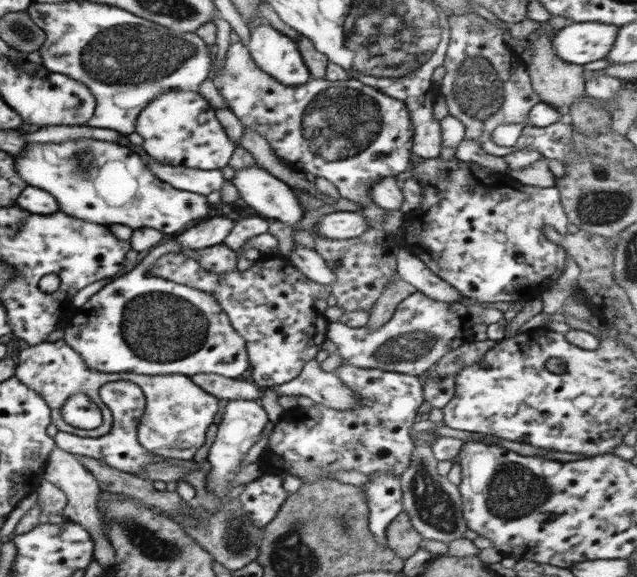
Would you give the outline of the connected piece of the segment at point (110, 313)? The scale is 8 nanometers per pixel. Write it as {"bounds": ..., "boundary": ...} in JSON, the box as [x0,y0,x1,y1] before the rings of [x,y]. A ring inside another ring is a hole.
{"bounds":[63,240,250,379],"boundary":[[[169,240],[153,248],[143,262],[111,283],[103,286],[81,307],[76,309],[75,317],[64,325],[63,341],[78,352],[91,370],[105,373],[135,372],[135,374],[220,374],[237,379],[250,366],[245,340],[233,329],[229,317],[219,306],[218,298],[210,291],[197,290],[183,283],[172,282],[170,279],[157,278],[150,273],[153,263],[164,254],[174,251],[187,252],[189,259],[194,259],[199,266],[211,274],[227,274],[237,271],[237,251],[220,243],[203,249],[188,250],[177,245],[177,241]]]}

